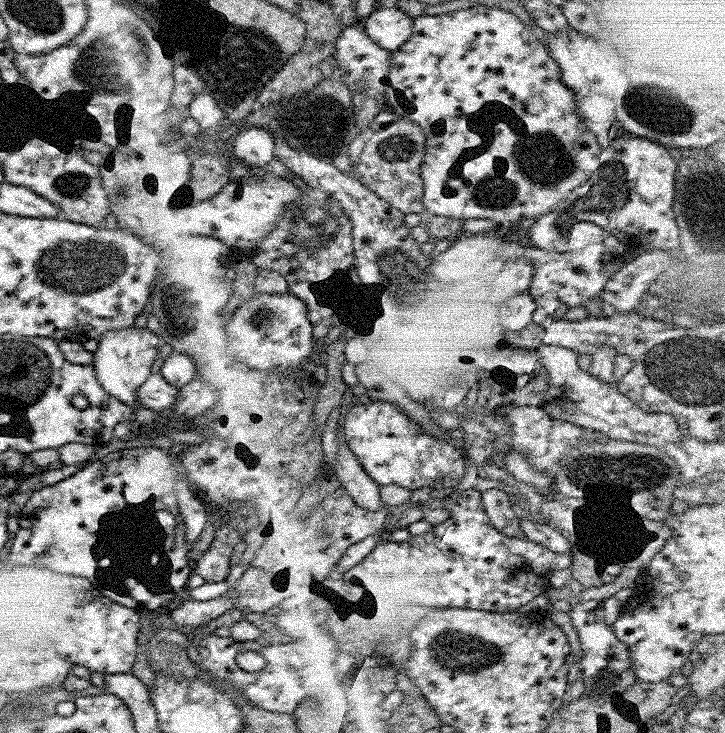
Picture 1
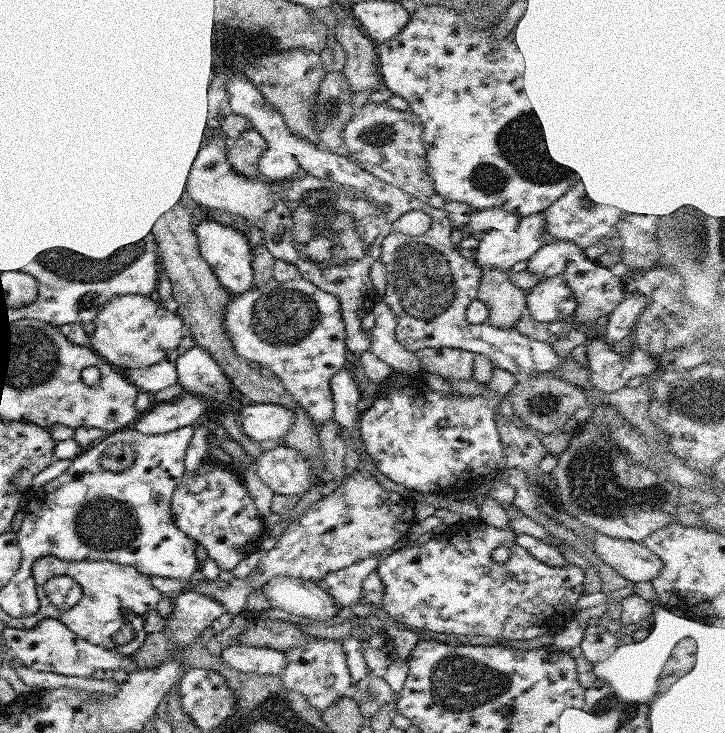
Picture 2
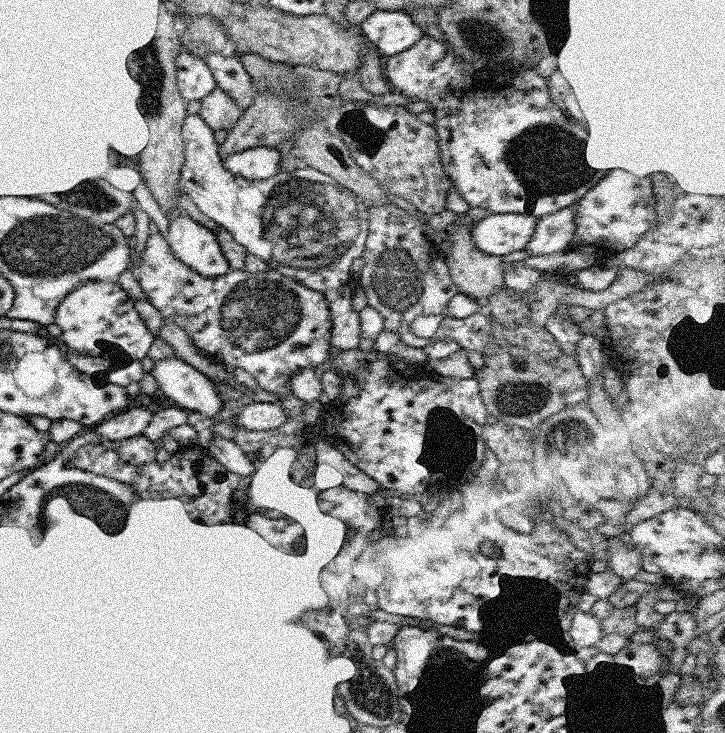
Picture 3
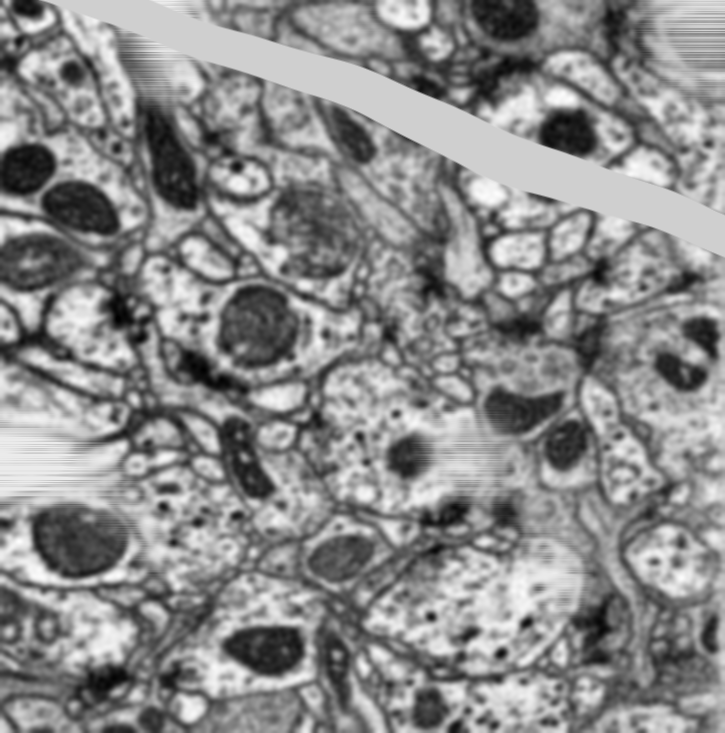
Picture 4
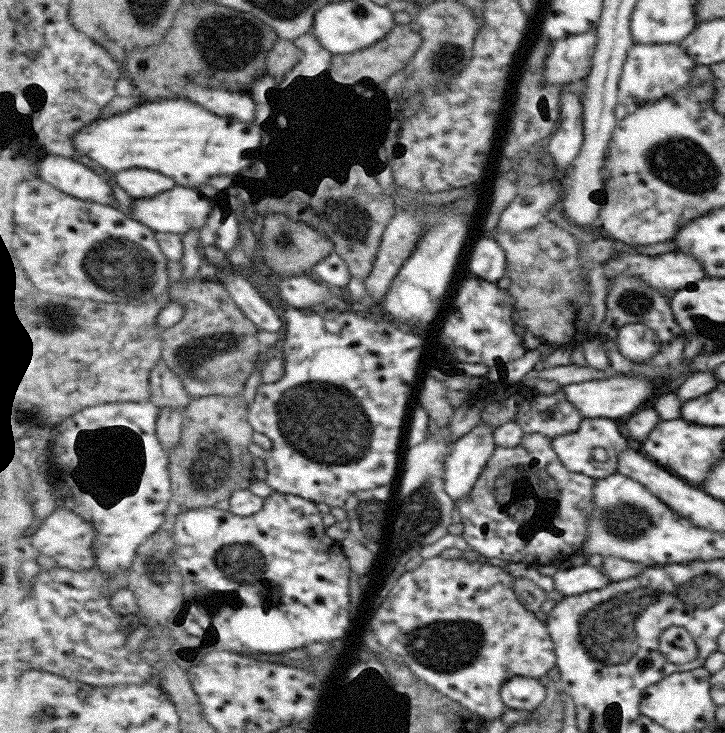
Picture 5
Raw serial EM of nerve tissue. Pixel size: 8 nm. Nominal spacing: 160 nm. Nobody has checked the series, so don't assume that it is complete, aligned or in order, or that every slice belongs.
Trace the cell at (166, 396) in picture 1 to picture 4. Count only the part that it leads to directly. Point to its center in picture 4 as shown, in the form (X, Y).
(70, 373)

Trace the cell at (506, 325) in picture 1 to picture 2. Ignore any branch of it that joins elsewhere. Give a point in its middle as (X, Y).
(550, 301)

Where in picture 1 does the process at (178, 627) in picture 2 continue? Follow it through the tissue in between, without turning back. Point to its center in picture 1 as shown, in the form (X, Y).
(192, 615)

